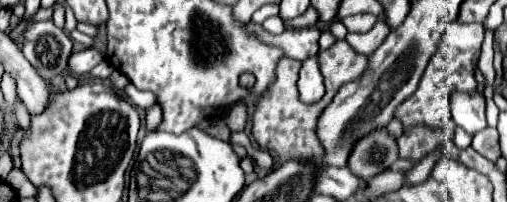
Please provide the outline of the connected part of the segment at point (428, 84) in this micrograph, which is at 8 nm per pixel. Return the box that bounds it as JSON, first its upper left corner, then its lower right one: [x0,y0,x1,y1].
[395,22,483,128]

